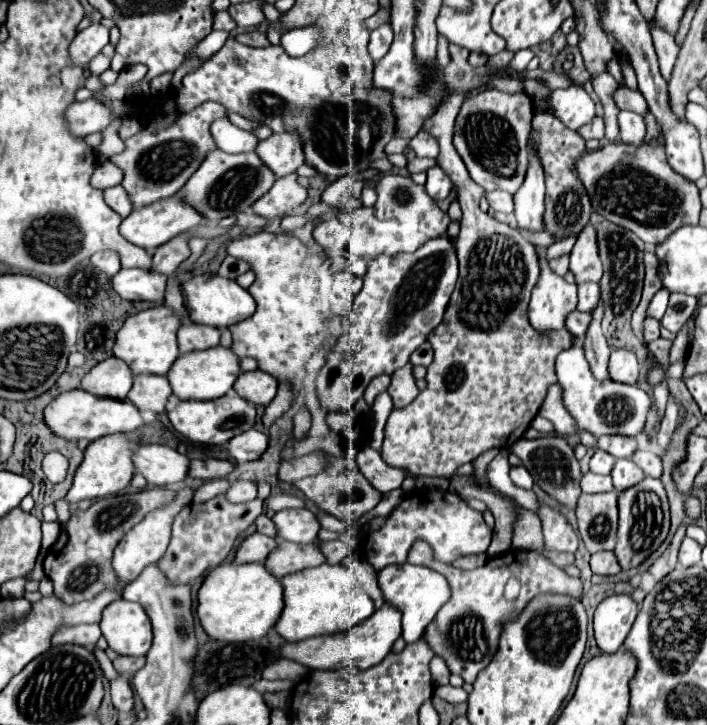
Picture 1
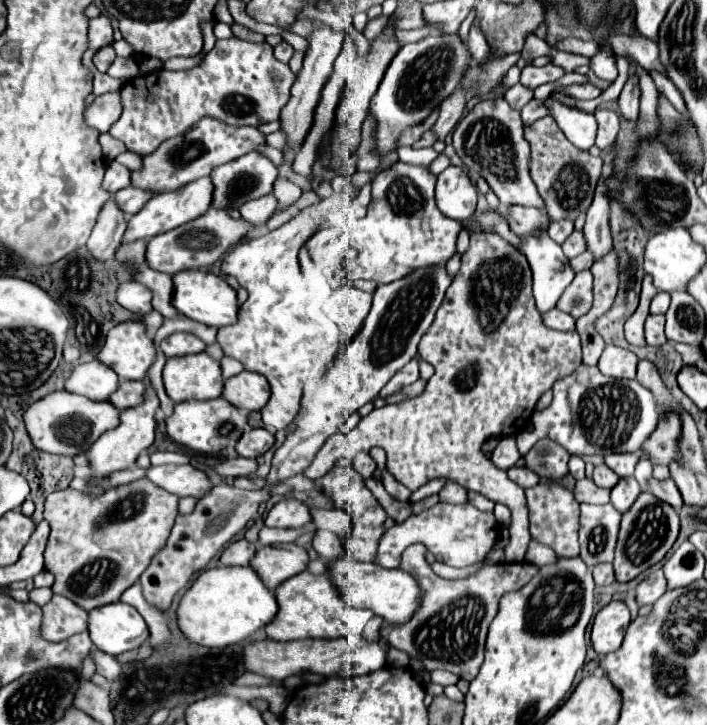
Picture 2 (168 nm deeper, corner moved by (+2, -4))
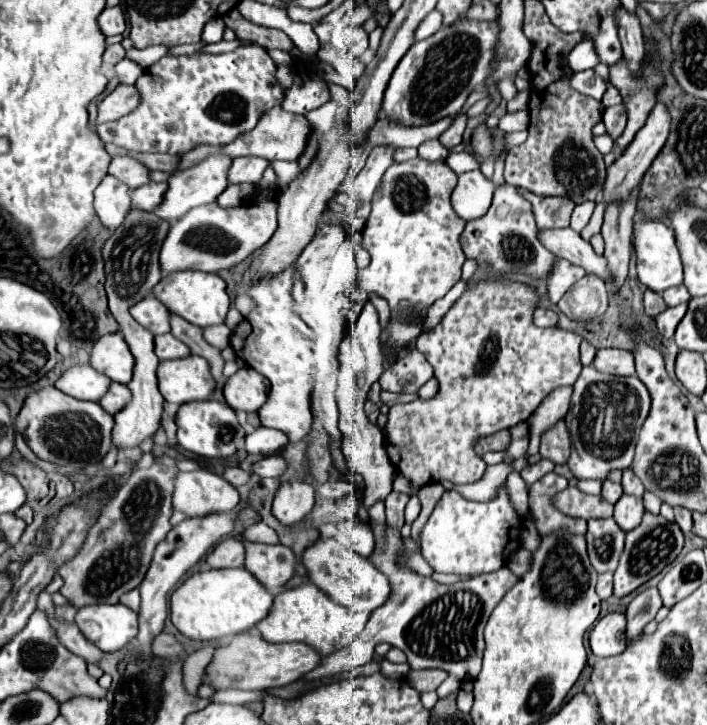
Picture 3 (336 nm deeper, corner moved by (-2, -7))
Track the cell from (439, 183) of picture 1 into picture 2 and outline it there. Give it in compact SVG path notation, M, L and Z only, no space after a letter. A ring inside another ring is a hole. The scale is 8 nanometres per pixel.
M448 166L438 176L436 204L448 218L464 222L474 214L476 202L478 202L478 192L464 168Z

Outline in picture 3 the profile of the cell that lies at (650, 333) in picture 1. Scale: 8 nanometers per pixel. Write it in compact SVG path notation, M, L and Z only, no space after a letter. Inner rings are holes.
M682 303L682 305L678 305L678 307L666 309L666 311L662 311L660 315L656 315L656 331L658 331L662 337L670 339L670 337L674 335L674 331L676 331L676 325L678 325L680 319L684 317L686 307L688 307L688 303Z

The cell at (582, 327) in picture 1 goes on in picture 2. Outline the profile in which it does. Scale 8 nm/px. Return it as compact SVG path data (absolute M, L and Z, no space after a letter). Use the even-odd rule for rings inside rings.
M552 308L552 312L542 312L542 322L554 330L574 330L576 326L576 320L558 308Z

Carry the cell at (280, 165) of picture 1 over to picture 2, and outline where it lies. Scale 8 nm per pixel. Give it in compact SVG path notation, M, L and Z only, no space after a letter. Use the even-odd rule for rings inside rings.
M326 26L326 28L316 30L308 38L308 42L310 42L310 48L308 48L308 52L304 56L304 66L302 66L302 70L300 70L300 74L298 74L294 86L292 86L292 96L290 96L286 108L282 108L282 114L280 114L282 130L286 132L288 144L294 150L300 148L300 144L304 142L304 138L306 138L312 122L314 122L314 110L318 106L320 92L322 92L322 88L324 88L324 84L326 84L326 80L328 80L328 76L332 72L332 64L334 64L338 52L342 48L342 34L336 34L334 30L330 30L330 26Z

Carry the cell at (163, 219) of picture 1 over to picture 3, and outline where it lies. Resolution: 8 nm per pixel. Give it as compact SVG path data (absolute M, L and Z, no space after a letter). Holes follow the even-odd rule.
M212 155L210 159L202 161L198 167L192 167L190 171L178 171L178 173L170 175L170 179L168 179L168 191L164 193L164 199L158 205L158 209L154 211L154 215L158 215L160 219L164 219L168 223L174 223L182 215L186 215L190 209L194 209L198 205L214 203L218 199L218 195L228 187L228 183L226 183L226 171L228 171L230 163L232 161L226 159L224 155Z

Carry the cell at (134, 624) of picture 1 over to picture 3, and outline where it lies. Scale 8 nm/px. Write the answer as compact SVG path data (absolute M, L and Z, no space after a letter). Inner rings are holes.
M122 603L82 607L76 613L76 625L96 647L112 653L138 635L138 613Z

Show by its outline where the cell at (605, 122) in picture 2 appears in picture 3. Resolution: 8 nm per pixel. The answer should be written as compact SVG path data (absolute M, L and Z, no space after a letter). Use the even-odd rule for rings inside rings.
M622 105L606 107L604 115L602 115L602 121L606 125L606 133L616 141L626 127L626 109Z

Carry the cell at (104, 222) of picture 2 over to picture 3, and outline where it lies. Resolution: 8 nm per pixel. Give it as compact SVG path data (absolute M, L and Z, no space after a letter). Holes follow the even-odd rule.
M106 175L102 183L94 191L94 209L102 221L102 225L112 235L130 213L130 195L124 183Z

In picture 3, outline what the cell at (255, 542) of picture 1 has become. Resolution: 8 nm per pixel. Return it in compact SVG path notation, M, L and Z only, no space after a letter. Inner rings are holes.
M224 539L206 559L206 563L212 569L224 569L224 567L244 567L246 549L244 543L238 539Z

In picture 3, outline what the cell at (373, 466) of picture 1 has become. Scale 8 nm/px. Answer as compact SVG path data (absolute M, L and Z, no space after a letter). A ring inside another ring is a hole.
M366 301L358 321L348 327L348 333L340 345L340 377L338 377L338 409L340 409L340 429L344 433L344 455L354 471L364 477L366 483L366 503L374 503L376 499L386 497L392 491L392 467L386 459L386 451L382 451L382 431L374 425L366 413L362 395L370 391L372 383L382 375L382 349L380 349L382 327L378 323L378 311L370 301Z

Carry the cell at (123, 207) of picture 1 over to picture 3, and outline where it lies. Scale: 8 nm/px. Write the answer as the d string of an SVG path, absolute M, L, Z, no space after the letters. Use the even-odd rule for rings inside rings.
M152 181L134 189L134 191L130 191L132 209L154 211L154 207L158 207L158 203L162 201L164 191L166 191L166 183L152 183Z

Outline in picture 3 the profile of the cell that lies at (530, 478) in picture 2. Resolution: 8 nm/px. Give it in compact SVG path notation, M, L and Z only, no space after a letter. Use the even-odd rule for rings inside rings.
M542 459L542 461L538 461L536 465L528 465L526 469L522 469L520 471L520 475L522 475L522 479L528 483L528 485L532 485L532 483L536 483L536 481L540 481L546 473L550 473L554 469L554 463L548 463L546 459Z

